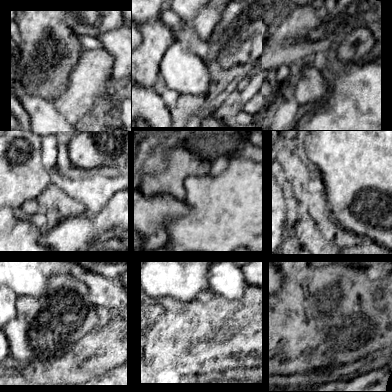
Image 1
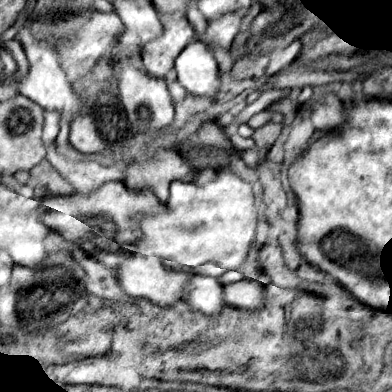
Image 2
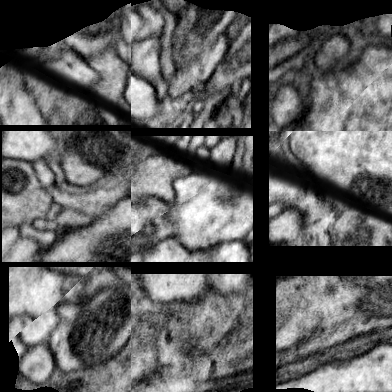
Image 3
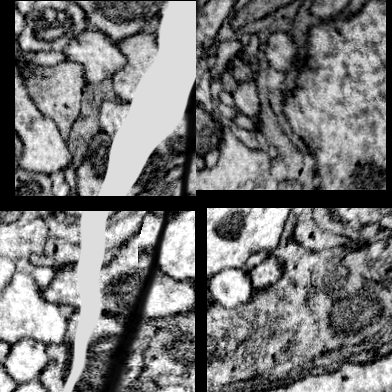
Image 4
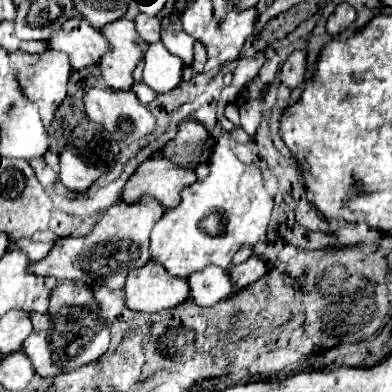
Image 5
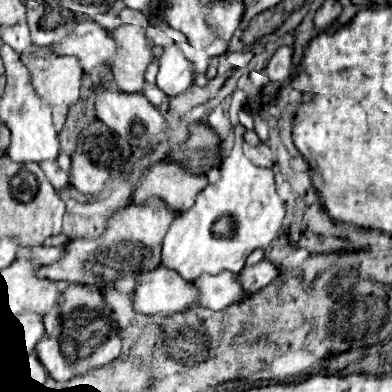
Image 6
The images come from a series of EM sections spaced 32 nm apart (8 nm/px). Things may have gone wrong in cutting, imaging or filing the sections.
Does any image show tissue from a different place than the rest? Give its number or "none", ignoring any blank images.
none

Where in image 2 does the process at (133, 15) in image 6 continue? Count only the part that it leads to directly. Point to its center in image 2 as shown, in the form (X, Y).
(198, 23)

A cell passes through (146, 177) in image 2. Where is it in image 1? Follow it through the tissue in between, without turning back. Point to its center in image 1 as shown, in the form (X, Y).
(181, 163)

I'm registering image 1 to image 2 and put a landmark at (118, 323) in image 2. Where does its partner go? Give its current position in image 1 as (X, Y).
(145, 326)

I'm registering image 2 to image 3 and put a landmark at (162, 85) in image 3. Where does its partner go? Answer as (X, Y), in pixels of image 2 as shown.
(226, 64)

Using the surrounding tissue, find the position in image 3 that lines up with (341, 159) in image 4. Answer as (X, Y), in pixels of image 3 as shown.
(336, 174)

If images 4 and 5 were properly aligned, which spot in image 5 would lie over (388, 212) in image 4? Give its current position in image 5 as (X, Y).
(374, 210)

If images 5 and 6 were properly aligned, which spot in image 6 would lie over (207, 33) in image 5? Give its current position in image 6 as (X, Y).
(194, 29)

